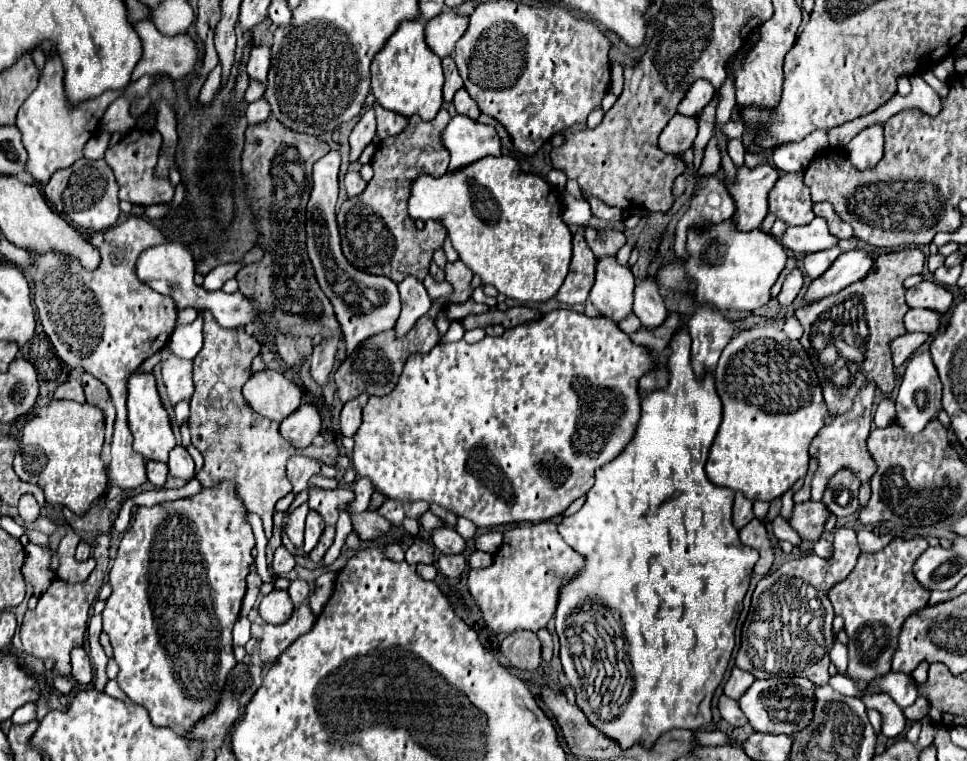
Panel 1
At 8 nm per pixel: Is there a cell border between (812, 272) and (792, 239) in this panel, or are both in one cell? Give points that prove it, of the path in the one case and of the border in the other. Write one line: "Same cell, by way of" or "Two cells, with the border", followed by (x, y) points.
Two cells, with the border (804, 257), (807, 254), (812, 254), (813, 252), (820, 252), (821, 250), (828, 250), (829, 248), (838, 247)

